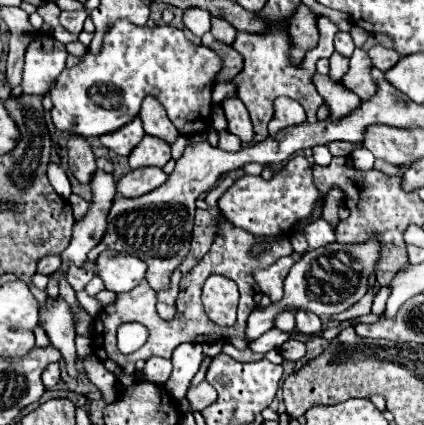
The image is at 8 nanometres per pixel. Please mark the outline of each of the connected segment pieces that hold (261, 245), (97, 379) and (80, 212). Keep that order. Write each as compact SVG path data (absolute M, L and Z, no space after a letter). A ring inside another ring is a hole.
M298 154L292 160L288 160L284 168L272 172L270 180L264 180L260 174L244 174L226 190L226 194L218 200L218 206L228 222L232 222L238 228L244 228L256 238L252 252L262 254L268 242L276 238L294 236L298 224L312 216L320 198L322 192L314 186L310 162Z
M88 356L88 358L84 360L84 372L86 372L88 378L102 390L102 394L104 394L104 398L106 398L108 404L116 400L116 394L114 394L114 390L112 390L112 386L116 384L116 374L114 374L114 372L108 372L108 370L100 364L100 360L96 360L96 358L92 358L92 356Z
M76 194L70 196L70 204L72 204L72 210L74 210L74 218L80 220L80 216L84 216L84 212L88 212L88 202Z

